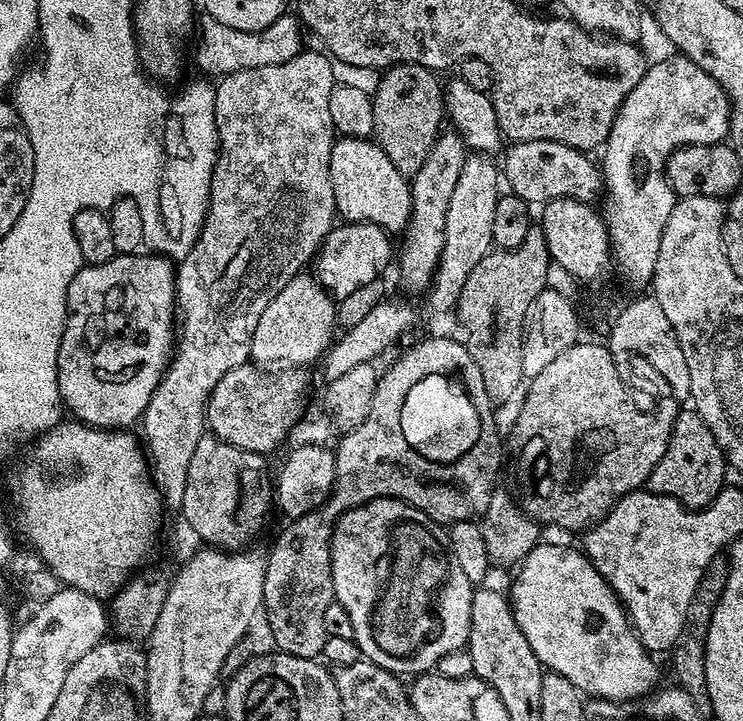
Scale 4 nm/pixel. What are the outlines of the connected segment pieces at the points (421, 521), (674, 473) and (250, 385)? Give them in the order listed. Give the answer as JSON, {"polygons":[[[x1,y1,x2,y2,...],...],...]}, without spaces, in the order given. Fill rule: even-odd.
{"polygons":[[[371,500,369,504,363,504,342,513,332,531,330,562,332,563,332,577,334,578,335,603,346,606,346,614,350,614,350,622,354,622,354,640,360,648,363,659,370,660,401,677,415,678,423,673,433,671,438,658,451,652,459,652,467,645,470,634,470,602,472,601,474,585,470,582,470,578,466,578,466,574,462,574,462,566,458,566,458,558,454,558,452,548,448,544,448,533,445,525,437,524,426,514,422,514,422,510,418,510,401,500]],[[681,410,676,415,674,430,666,446,666,454,654,466,646,485,647,491,669,496,686,508,699,510,711,504,726,486,726,461,710,426,695,410]],[[249,362,222,374,218,386,208,396,206,428,211,435,242,450,269,454,285,439,305,415,308,376,303,367,288,366,283,370,265,370]]]}

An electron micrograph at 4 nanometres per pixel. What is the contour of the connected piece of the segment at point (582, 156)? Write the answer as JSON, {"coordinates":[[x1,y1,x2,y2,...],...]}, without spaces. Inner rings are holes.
{"coordinates":[[518,140,509,143,507,148,503,153,503,179,508,179,508,184,512,187,509,188,511,195,521,196,529,206,543,206,554,198,574,198,583,204,592,204,601,199,604,177,597,161,595,164,589,153,574,146,566,146,562,142]]}

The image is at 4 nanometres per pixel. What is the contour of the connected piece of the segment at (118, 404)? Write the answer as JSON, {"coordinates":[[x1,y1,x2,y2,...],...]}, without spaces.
{"coordinates":[[160,254,142,255,116,255,110,262,84,264,70,282,68,321,60,339,56,377,63,407,92,428,131,429,143,416,174,351,174,264]]}

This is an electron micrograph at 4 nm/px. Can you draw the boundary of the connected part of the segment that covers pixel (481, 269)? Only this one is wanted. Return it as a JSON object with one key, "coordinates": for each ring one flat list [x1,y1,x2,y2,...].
{"coordinates":[[533,226,526,230,522,246,486,253,461,288,454,315,460,319,460,328,465,332,462,343,470,358,474,358,478,370,482,370,486,394,493,402,508,400,516,391,521,391,520,380,525,379,522,370,524,326,534,298,548,287,546,270,551,263,546,238,540,227]]}

